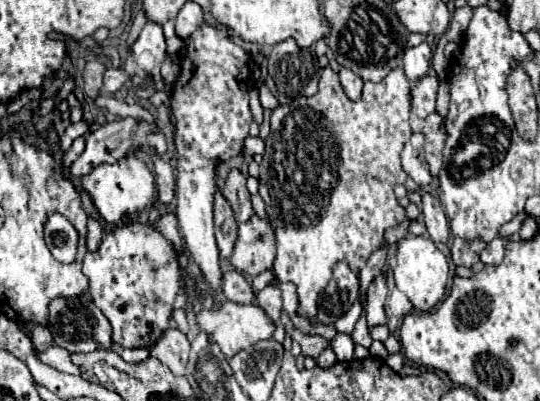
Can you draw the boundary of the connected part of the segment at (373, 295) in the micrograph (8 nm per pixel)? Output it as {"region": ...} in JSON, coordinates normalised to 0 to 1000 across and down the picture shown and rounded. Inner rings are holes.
{"region":[[[698,686],[694,701],[680,721],[680,786],[676,791],[680,791],[683,820],[717,805],[713,741],[717,741],[717,706],[713,706],[709,686]]]}

